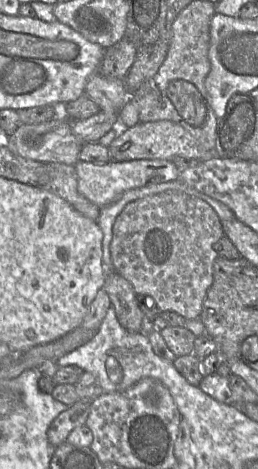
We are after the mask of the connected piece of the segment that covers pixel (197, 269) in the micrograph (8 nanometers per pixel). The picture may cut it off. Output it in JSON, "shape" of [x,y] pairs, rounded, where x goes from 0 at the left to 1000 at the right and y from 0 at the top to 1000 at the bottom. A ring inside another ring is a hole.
{"shape":[[[647,405],[601,416],[554,420],[516,431],[496,433],[453,461],[434,490],[434,514],[426,520],[426,537],[434,561],[446,578],[481,591],[512,608],[523,625],[539,629],[585,631],[628,667],[686,667],[717,680],[767,680],[787,661],[787,646],[810,614],[829,595],[829,559],[849,546],[829,531],[829,520],[864,503],[868,486],[860,473],[833,448],[791,426],[736,418],[713,409],[686,405]]]}

